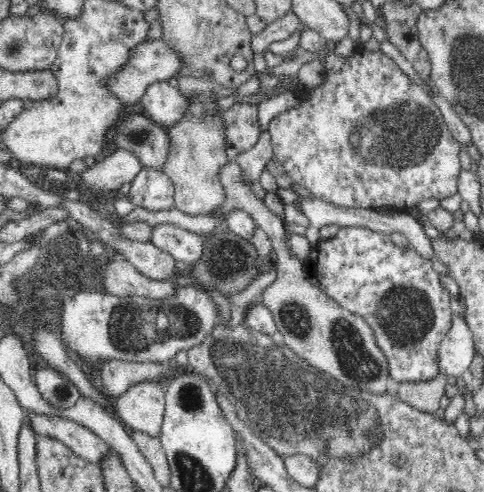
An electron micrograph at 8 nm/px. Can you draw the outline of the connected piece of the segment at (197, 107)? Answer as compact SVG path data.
M188 67L172 80L172 86L177 92L189 100L189 107L183 116L172 126L167 127L169 144L167 159L162 170L173 182L175 191L175 208L190 214L213 214L226 201L222 182L220 182L220 168L230 161L224 147L226 127L224 127L224 100L228 100L230 89L228 85L220 84L214 79L208 69Z

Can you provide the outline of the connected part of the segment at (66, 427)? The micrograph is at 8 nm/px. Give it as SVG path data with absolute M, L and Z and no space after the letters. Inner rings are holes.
M25 411L25 420L36 436L49 436L60 440L78 456L94 464L100 464L100 460L112 449L95 432L58 415L42 415L34 411Z

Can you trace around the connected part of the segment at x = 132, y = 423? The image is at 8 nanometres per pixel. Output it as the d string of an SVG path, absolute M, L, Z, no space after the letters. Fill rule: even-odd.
M156 381L140 382L113 401L119 419L129 430L159 436L165 411L164 385Z

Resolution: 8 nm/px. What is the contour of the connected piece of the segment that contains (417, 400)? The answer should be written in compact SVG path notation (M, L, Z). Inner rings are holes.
M440 373L436 378L426 382L402 381L399 383L397 396L409 406L433 414L439 409L448 380L446 375Z

